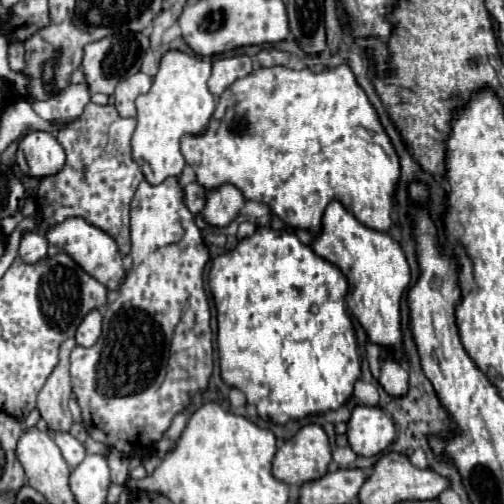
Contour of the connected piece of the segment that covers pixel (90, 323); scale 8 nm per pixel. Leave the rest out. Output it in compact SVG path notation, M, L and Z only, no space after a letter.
M91 310L83 318L83 322L79 324L77 334L75 334L75 340L77 340L79 346L89 348L89 346L93 346L97 342L99 334L101 334L101 312L99 310Z

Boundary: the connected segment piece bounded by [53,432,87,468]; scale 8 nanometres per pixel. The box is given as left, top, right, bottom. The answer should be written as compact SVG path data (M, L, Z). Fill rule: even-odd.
M63 432L63 434L53 434L53 440L55 440L55 444L59 446L59 450L61 450L61 454L63 454L63 458L67 460L67 464L71 466L71 468L75 468L83 458L85 458L85 448L83 448L83 444L79 442L79 440L75 440L71 434L67 434L67 432Z

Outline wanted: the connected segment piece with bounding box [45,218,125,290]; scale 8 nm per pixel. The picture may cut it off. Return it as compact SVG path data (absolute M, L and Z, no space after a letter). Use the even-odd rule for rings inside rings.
M67 218L65 222L57 224L55 228L51 228L47 234L49 244L57 244L63 252L67 252L87 274L91 274L95 280L99 280L103 286L107 286L109 290L117 290L119 282L125 276L125 268L123 268L123 258L119 254L117 242L105 232L99 230L97 226L91 226L87 220L83 218Z

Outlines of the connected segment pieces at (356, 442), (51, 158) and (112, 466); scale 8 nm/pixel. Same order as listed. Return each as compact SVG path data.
M357 406L347 424L349 446L359 456L375 456L393 442L393 420L381 408Z
M39 130L29 132L21 140L21 146L29 164L29 174L35 178L57 174L65 164L65 150L57 142L55 134Z
M111 450L107 454L107 462L109 462L109 470L111 470L111 482L113 484L125 484L127 482L127 470L129 470L127 458L121 452Z

